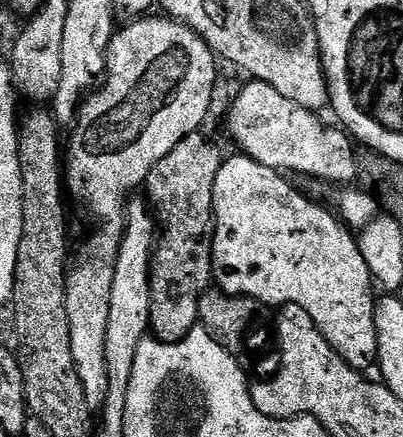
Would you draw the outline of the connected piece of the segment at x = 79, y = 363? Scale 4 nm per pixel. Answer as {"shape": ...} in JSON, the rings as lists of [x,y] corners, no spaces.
{"shape":[[[138,18],[124,25],[125,29],[114,31],[105,56],[105,74],[99,87],[77,109],[77,119],[67,136],[67,155],[63,160],[63,176],[67,181],[70,197],[85,203],[87,211],[99,227],[89,236],[85,244],[85,256],[77,265],[72,265],[65,282],[67,298],[67,322],[71,326],[71,358],[75,374],[83,384],[83,398],[87,398],[90,410],[105,407],[109,393],[107,382],[107,318],[111,311],[111,278],[115,278],[115,262],[119,254],[122,234],[125,232],[125,210],[133,192],[144,185],[155,162],[167,158],[171,150],[183,138],[198,131],[209,116],[213,104],[213,87],[217,84],[218,57],[207,46],[207,42],[195,30],[175,20],[160,18]]]}

